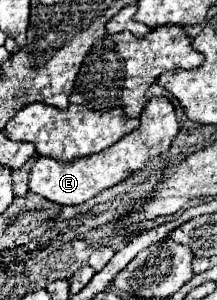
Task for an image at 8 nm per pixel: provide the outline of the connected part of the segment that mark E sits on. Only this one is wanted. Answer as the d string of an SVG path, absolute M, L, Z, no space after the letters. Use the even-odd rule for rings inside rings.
M152 98L144 112L140 114L140 128L112 144L110 148L90 154L84 158L76 158L72 162L58 162L54 158L44 158L40 156L32 170L30 170L30 190L34 194L44 196L50 202L62 204L62 206L72 206L72 204L82 204L102 190L122 182L128 174L136 172L142 168L142 164L162 152L166 152L172 144L172 140L178 134L178 122L174 114L174 106L168 98Z

